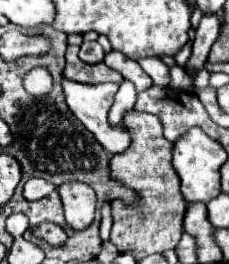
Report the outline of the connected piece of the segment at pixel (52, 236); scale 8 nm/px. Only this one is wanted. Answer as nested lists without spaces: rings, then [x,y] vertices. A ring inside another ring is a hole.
[[[43,223],[41,227],[35,229],[35,235],[37,235],[37,237],[43,237],[45,241],[49,241],[49,243],[54,246],[63,245],[67,237],[65,231],[59,229],[59,227],[53,225],[53,223]]]

